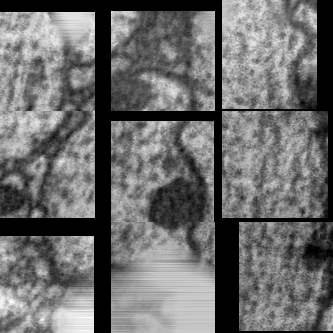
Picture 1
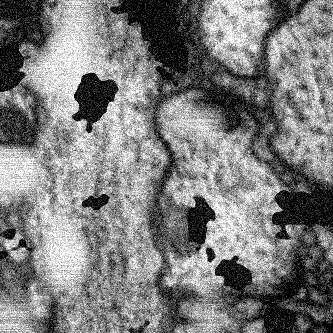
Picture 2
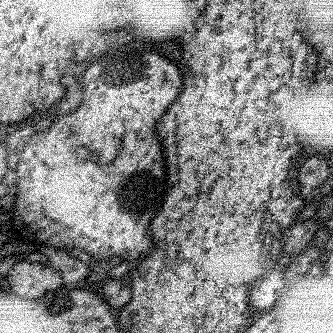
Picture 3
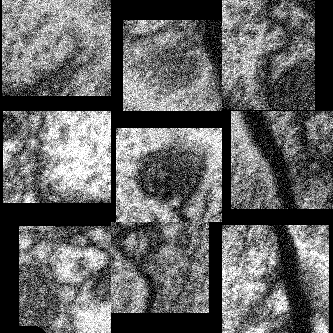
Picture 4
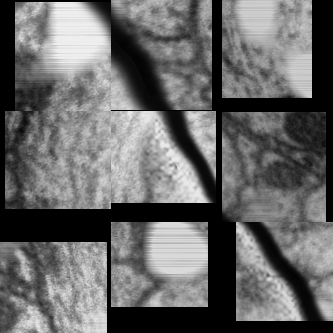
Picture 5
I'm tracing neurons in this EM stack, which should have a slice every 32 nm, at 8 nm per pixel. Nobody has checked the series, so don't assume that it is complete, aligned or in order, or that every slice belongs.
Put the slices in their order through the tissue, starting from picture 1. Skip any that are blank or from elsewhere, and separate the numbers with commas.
1, 5, 4, 2, 3

